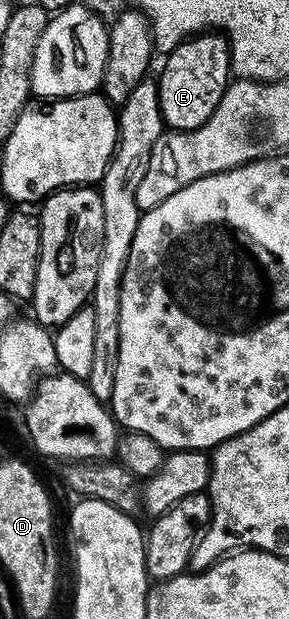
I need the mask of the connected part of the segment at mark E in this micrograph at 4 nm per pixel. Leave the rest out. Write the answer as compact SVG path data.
M217 32L195 35L171 50L166 58L157 77L163 123L170 130L196 130L213 114L230 83L231 54L227 40Z

